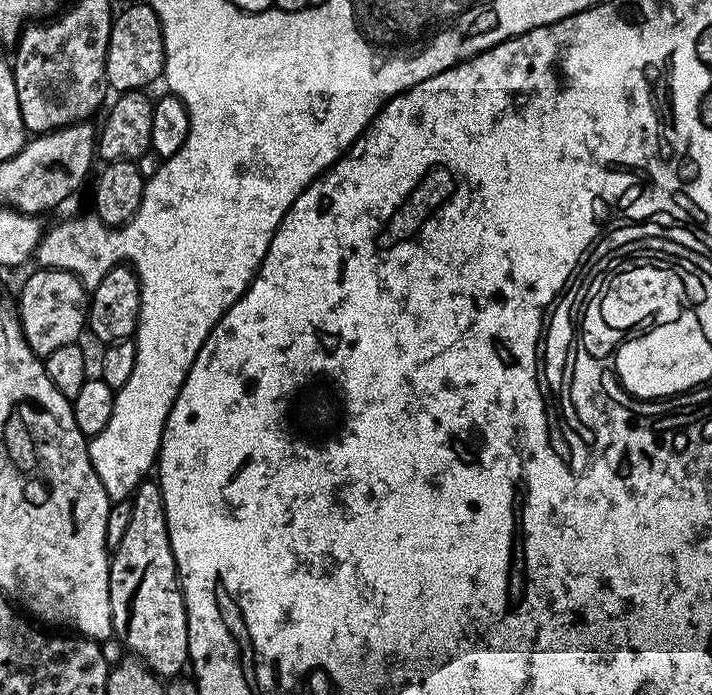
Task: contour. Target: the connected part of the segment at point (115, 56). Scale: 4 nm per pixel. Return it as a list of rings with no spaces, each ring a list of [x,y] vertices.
[[[151,3],[132,4],[112,21],[110,46],[106,50],[106,82],[113,93],[138,92],[159,81],[164,74],[164,35]]]

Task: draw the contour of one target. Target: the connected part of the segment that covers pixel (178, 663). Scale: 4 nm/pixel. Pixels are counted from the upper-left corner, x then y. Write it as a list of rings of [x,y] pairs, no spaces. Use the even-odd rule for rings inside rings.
[[[145,478],[145,480],[137,486],[134,495],[131,497],[132,513],[130,514],[130,526],[126,526],[126,534],[122,534],[122,542],[114,549],[110,556],[108,565],[108,585],[110,586],[110,610],[112,611],[112,631],[118,637],[124,636],[124,644],[128,647],[127,651],[135,656],[137,660],[144,661],[144,665],[151,668],[157,676],[161,678],[176,678],[181,675],[180,672],[185,671],[188,659],[188,615],[184,609],[184,593],[180,587],[180,578],[176,571],[176,559],[172,553],[170,546],[170,538],[168,537],[168,523],[166,522],[166,514],[164,513],[164,499],[160,493],[159,483],[155,479]]]

